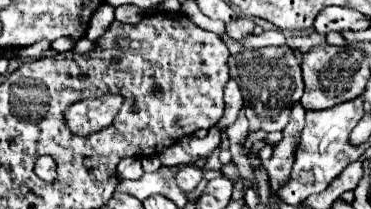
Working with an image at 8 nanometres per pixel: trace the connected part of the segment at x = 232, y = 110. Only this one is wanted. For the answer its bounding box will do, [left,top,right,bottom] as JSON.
[218,80,244,130]

